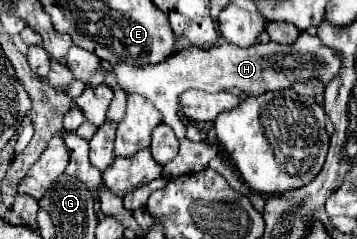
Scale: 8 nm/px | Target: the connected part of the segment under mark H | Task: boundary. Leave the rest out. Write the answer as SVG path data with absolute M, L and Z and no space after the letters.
M301 33L291 45L279 45L279 43L257 43L251 47L237 47L233 43L223 41L221 45L213 45L209 51L189 47L179 51L179 55L169 57L163 63L147 65L147 67L133 67L127 63L117 63L113 67L121 87L127 93L141 93L147 97L163 115L163 123L167 123L175 135L179 137L179 155L163 165L163 175L181 175L181 173L195 173L199 169L205 169L207 163L215 157L215 147L207 147L205 143L189 143L185 141L185 123L179 117L179 95L187 89L201 89L209 93L227 91L233 95L247 95L257 97L267 91L279 91L289 89L295 83L307 83L313 79L319 79L323 85L327 85L331 79L339 75L341 69L341 55L333 51L331 47L325 47L319 37L311 37L309 33Z

